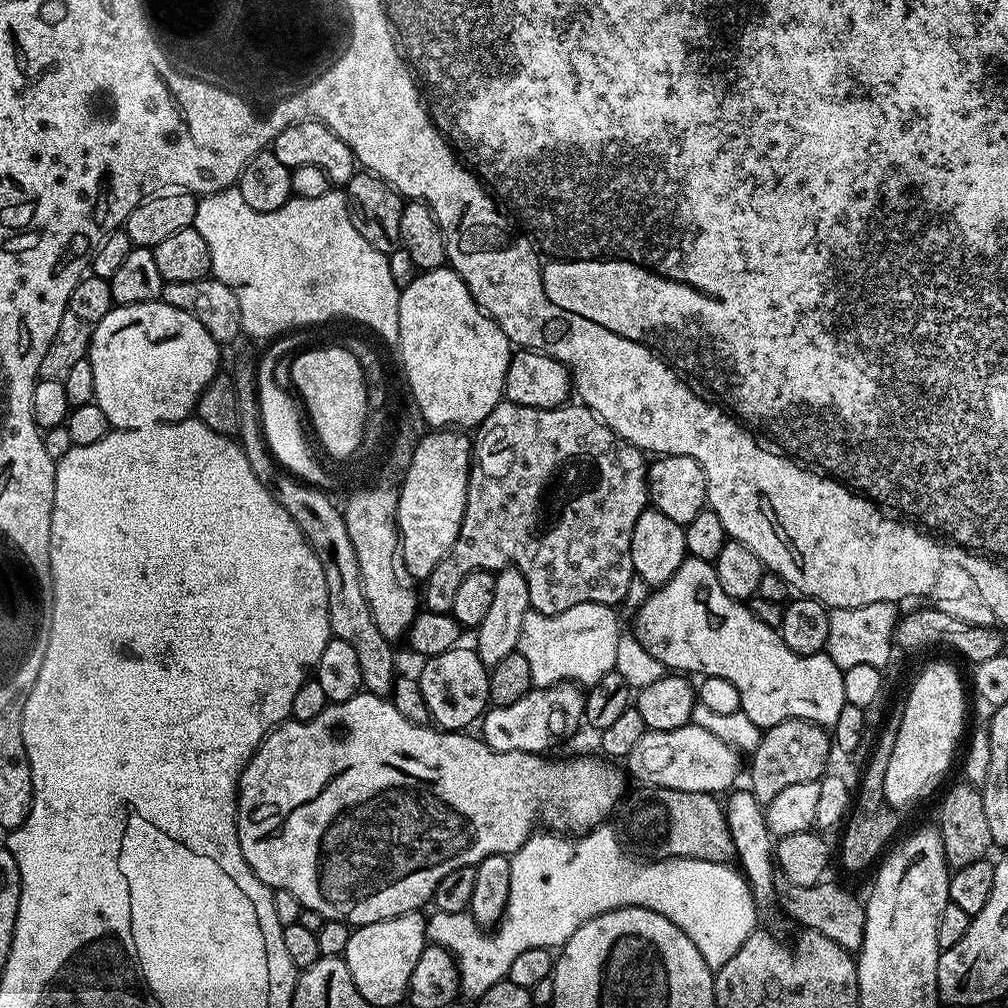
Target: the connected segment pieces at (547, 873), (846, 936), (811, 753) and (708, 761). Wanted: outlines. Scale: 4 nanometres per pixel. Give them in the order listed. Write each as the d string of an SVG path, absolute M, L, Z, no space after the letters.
M589 831L579 838L565 838L560 834L534 834L516 851L511 857L508 911L501 921L498 930L500 933L493 940L480 940L482 929L468 912L446 914L433 911L432 917L427 917L428 940L433 944L441 944L455 956L456 964L460 967L460 987L465 993L469 992L472 998L484 996L490 986L507 977L510 962L514 962L514 958L518 958L522 950L559 949L586 922L619 908L649 908L670 918L670 922L674 922L674 926L681 928L686 938L694 942L704 961L713 970L726 966L726 962L730 962L730 958L738 954L742 942L746 942L748 935L756 931L756 904L752 901L751 890L748 889L749 881L739 871L736 873L732 866L677 856L648 858L648 861L635 860L630 853L624 852L614 833L600 831Z
M821 882L810 886L788 884L785 892L780 896L780 908L792 920L797 920L801 929L818 932L838 942L848 952L859 953L864 947L864 906L865 901L860 900L848 888L840 884Z
M783 720L761 735L759 744L751 753L752 784L750 791L761 802L767 802L786 786L798 786L802 782L819 781L825 775L828 751L834 744L823 727L811 720Z
M686 723L678 730L645 731L638 746L626 758L626 764L636 776L656 788L724 794L733 787L740 772L741 753L710 730Z

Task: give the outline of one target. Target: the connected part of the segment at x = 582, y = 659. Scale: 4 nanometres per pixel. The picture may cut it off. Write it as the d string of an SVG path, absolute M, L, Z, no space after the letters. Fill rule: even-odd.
M606 604L570 606L553 616L530 610L526 618L522 618L518 650L522 658L530 662L533 685L579 682L591 686L613 671L622 629L616 625L616 616L612 612L615 611Z

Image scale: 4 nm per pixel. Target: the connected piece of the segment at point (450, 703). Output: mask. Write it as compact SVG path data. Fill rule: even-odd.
M457 646L427 657L424 669L418 673L422 698L426 702L431 719L444 730L468 730L472 723L479 721L489 707L488 673L490 671L475 647Z

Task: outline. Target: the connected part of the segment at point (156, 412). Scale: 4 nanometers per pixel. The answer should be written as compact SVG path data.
M163 299L151 300L145 304L114 306L104 318L94 324L92 342L86 357L94 370L94 390L96 391L94 402L102 410L102 414L106 414L109 425L116 430L154 426L155 424L173 424L177 420L187 420L193 415L196 399L202 394L205 385L209 384L213 377L218 374L219 368L216 367L220 364L220 352L222 352L221 345L217 344L216 339L209 334L206 326L202 326L202 322L198 322L198 318L186 314L186 310L178 310L174 306L164 303Z

